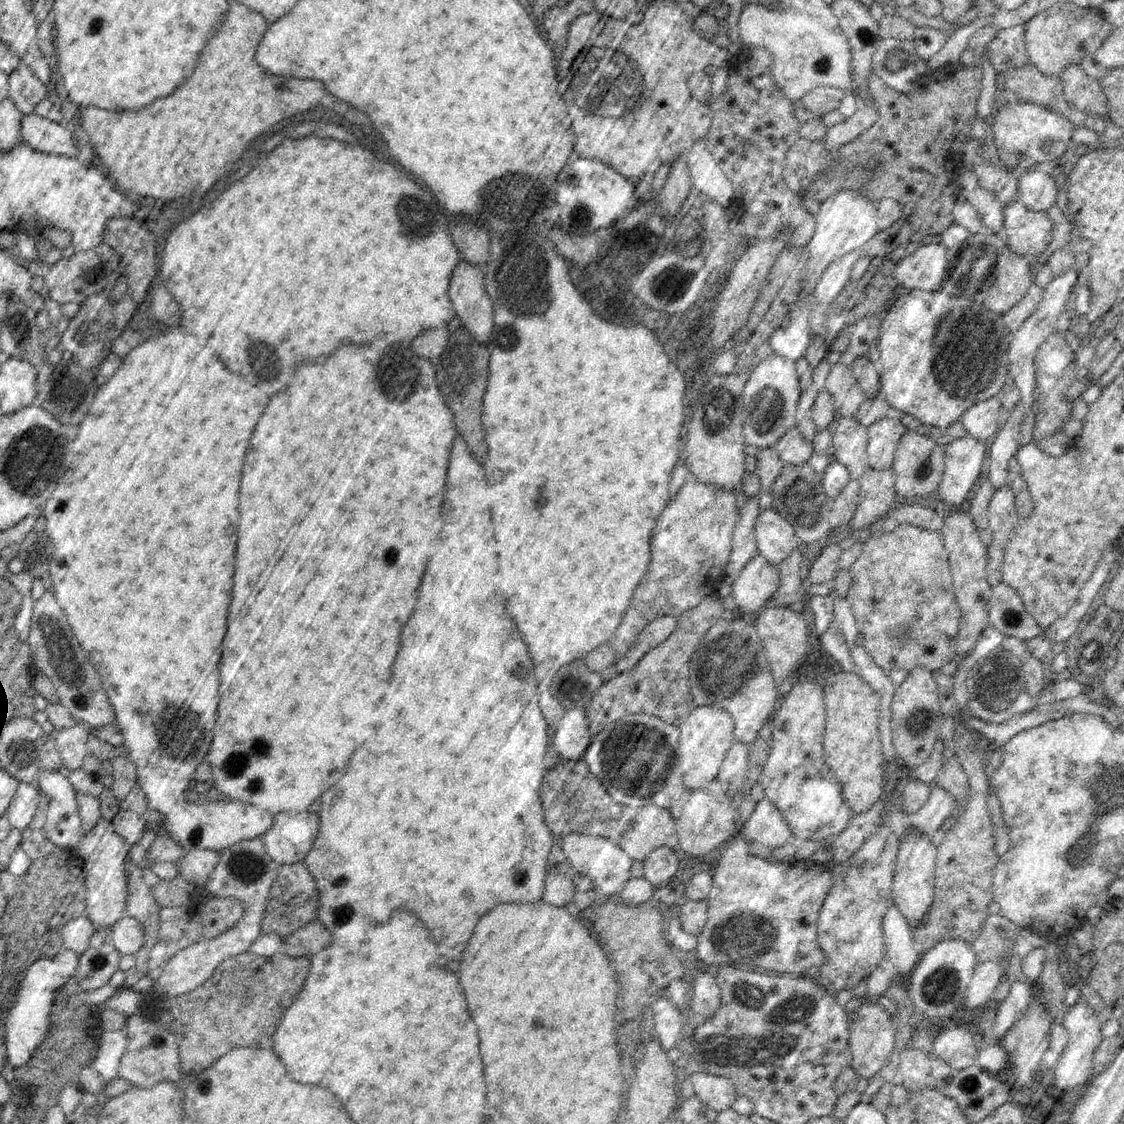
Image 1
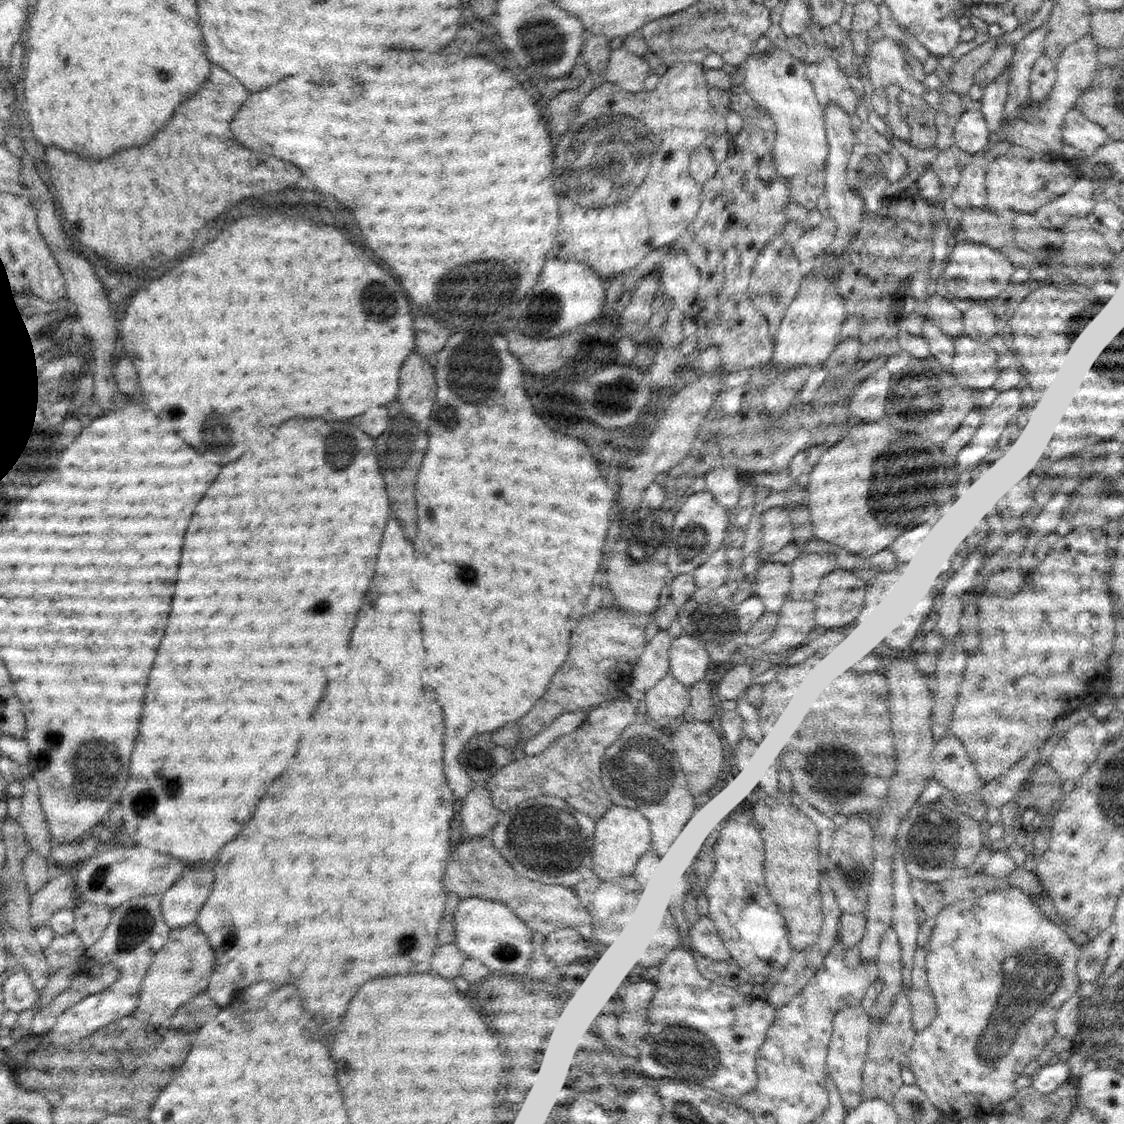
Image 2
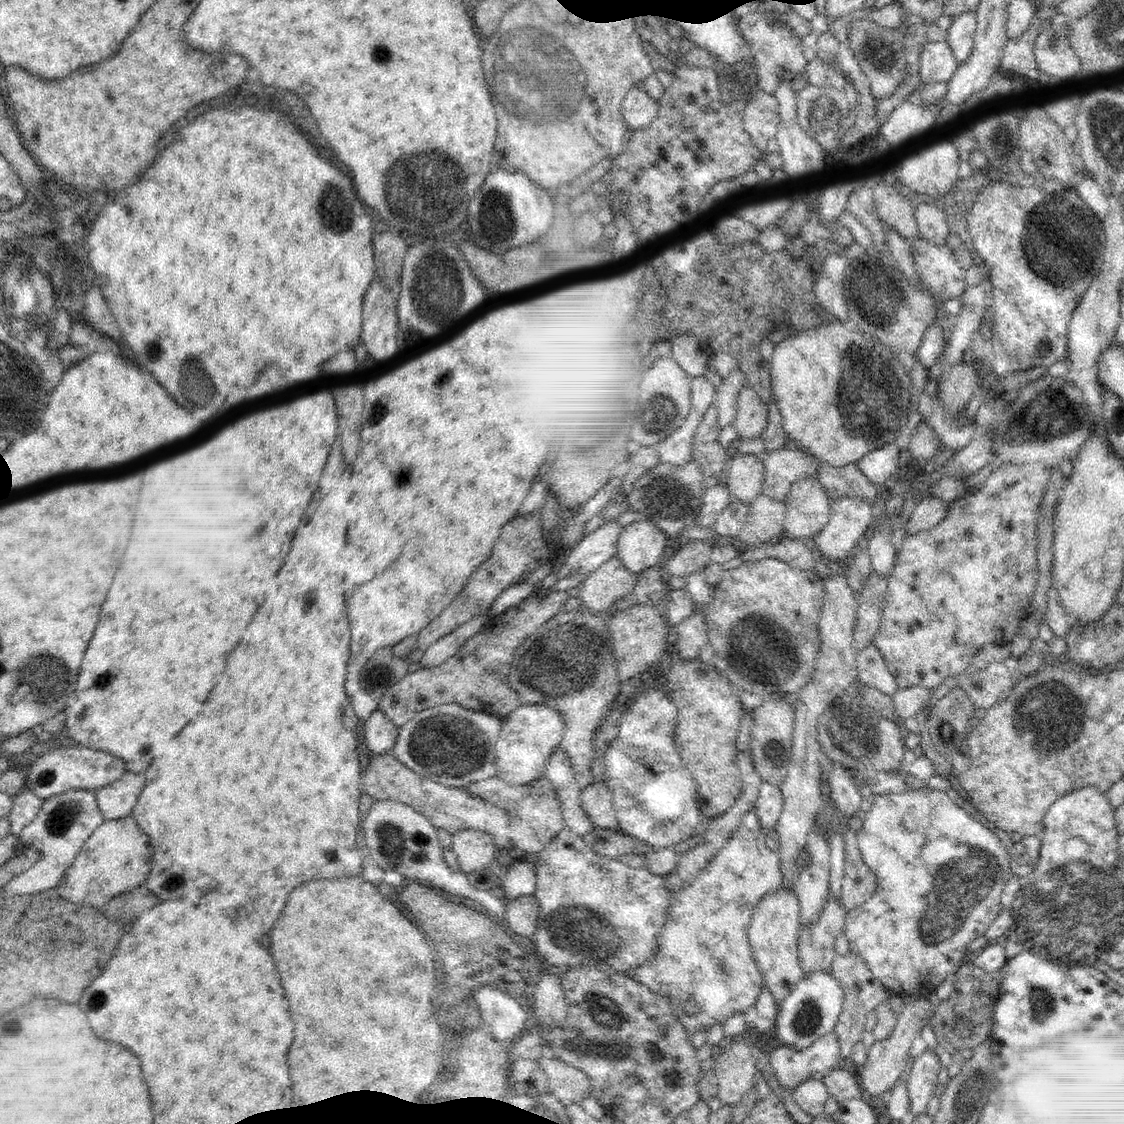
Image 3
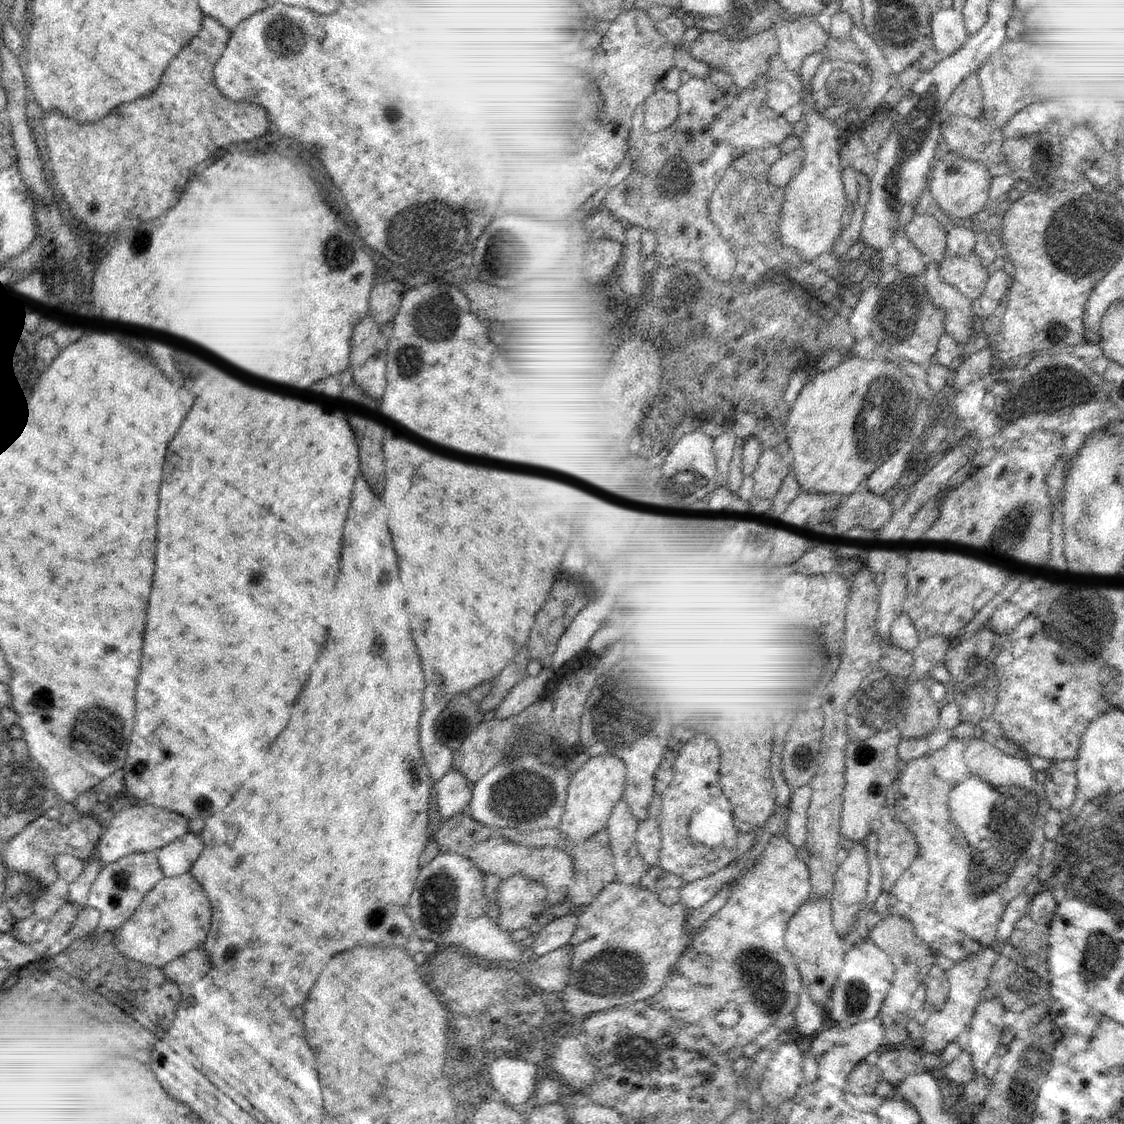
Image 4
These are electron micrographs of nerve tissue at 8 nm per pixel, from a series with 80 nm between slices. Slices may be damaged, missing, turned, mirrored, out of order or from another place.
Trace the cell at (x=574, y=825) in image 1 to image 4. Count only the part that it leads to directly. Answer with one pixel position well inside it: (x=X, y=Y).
(x=460, y=834)

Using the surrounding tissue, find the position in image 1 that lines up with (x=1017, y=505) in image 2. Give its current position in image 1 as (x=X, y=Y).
(x=1059, y=368)

